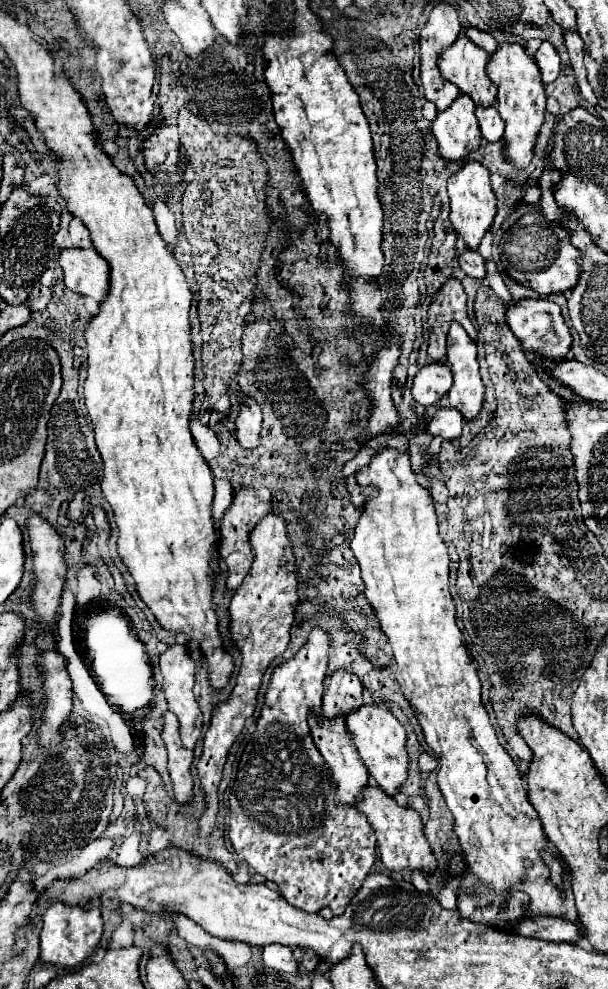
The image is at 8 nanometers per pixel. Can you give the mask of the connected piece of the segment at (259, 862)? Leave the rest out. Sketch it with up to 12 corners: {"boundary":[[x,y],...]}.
{"boundary":[[329,636],[275,668],[229,798],[233,850],[305,912],[377,860],[309,732]]}

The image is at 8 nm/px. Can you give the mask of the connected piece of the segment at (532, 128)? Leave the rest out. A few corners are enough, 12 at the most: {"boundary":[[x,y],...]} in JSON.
{"boundary":[[501,44],[487,64],[505,122],[503,156],[533,158],[545,116],[535,60]]}

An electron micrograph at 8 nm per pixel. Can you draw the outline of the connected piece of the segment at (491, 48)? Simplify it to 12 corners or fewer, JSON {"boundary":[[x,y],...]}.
{"boundary":[[467,28],[467,38],[493,54],[497,40],[477,28]]}

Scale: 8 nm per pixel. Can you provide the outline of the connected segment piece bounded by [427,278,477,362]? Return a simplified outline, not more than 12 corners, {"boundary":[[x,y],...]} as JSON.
{"boundary":[[451,278],[429,306],[429,348],[435,362],[445,358],[451,322],[477,342],[467,316],[467,294]]}

